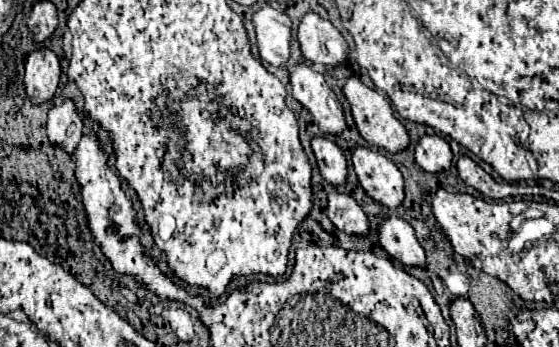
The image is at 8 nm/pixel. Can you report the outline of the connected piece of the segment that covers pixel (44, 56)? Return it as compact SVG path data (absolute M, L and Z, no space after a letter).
M43 47L27 57L25 91L33 103L53 99L59 85L59 77L61 77L59 57L51 49Z

